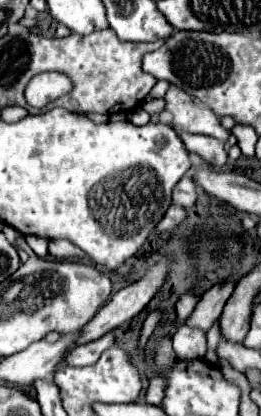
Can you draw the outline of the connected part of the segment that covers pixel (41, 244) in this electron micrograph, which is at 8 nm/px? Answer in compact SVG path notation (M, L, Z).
M27 237L27 243L35 251L35 255L39 255L43 259L47 257L47 241L45 239L41 239L41 237Z

